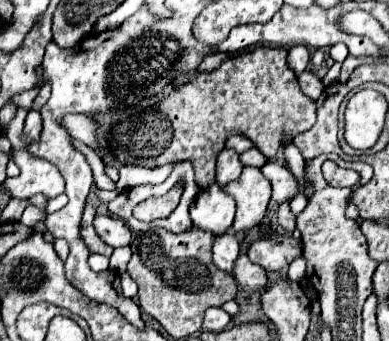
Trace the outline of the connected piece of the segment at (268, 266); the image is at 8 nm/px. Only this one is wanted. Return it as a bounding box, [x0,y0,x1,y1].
[247,236,301,270]

